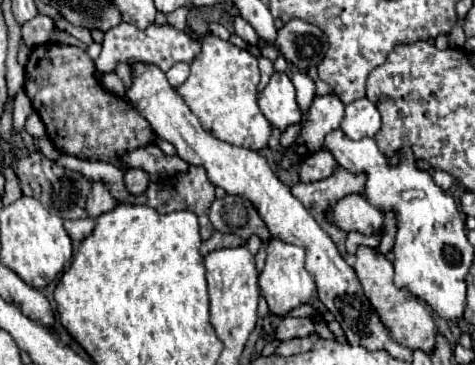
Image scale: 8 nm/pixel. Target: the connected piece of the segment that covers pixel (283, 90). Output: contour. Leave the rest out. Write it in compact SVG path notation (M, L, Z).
M273 73L261 93L259 109L271 125L285 131L289 125L301 121L301 111L295 101L295 87L287 73Z

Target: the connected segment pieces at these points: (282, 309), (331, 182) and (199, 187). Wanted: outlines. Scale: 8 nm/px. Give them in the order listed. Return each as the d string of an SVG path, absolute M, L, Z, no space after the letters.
M271 239L269 247L267 247L265 269L259 275L259 287L269 305L269 311L273 315L285 315L291 309L309 303L309 299L315 291L315 279L305 269L305 249L297 247L297 245L289 245L281 239Z
M337 167L331 177L319 179L315 183L297 183L291 191L297 199L301 199L305 209L315 219L319 219L323 211L329 205L333 205L337 199L351 195L351 193L363 193L365 181L367 181L367 175L363 173L351 175L351 171Z
M191 167L187 173L179 173L175 177L179 181L177 187L171 187L167 179L159 183L151 183L147 189L147 207L153 207L159 213L171 211L193 211L199 217L201 237L209 239L213 233L213 225L207 217L209 205L215 199L215 185L207 179L203 167Z

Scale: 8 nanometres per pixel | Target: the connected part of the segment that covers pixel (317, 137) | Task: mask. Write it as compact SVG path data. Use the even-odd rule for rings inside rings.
M335 93L315 97L311 109L303 115L303 131L295 143L305 143L309 151L319 151L323 147L325 135L341 125L343 111L345 105Z

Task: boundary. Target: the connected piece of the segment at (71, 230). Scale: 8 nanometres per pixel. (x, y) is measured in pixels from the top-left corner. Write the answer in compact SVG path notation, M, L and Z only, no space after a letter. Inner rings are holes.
M81 219L81 221L65 221L65 229L67 233L73 237L73 241L83 241L87 235L91 235L91 231L95 229L95 221L93 219Z

